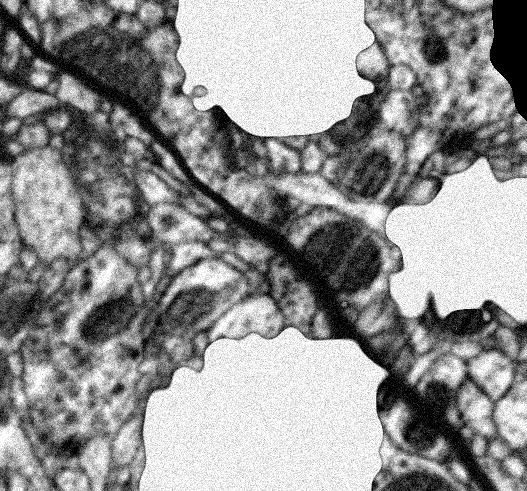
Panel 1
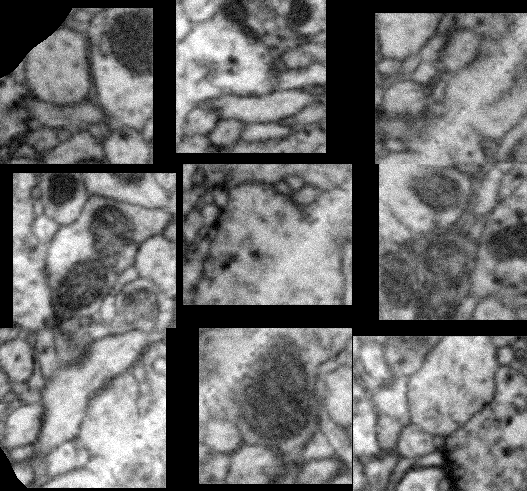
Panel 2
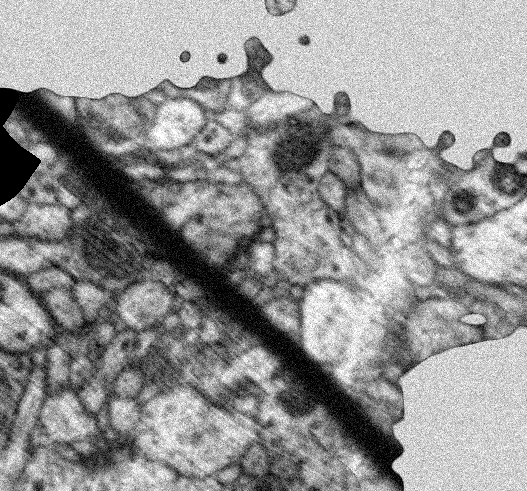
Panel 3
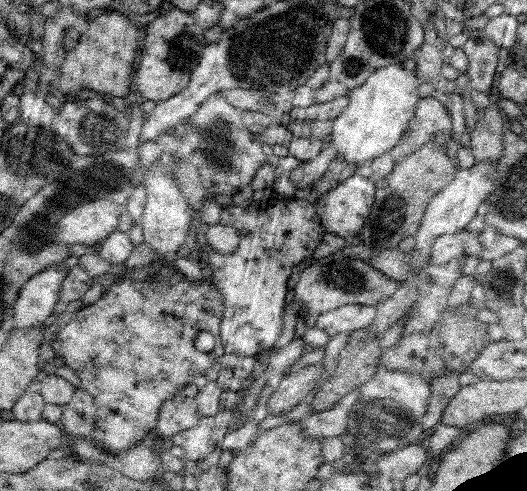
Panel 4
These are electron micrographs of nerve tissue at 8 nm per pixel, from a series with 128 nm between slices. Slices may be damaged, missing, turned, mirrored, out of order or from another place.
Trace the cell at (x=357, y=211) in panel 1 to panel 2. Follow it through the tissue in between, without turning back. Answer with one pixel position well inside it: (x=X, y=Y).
(x=126, y=149)

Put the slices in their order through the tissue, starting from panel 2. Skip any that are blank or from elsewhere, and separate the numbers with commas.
2, 3, 1, 4

